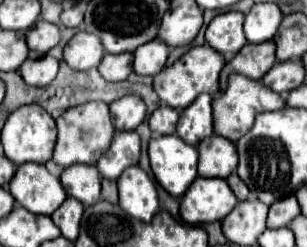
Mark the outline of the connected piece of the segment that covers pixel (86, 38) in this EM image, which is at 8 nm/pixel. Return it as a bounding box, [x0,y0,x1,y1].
[64,32,104,70]

